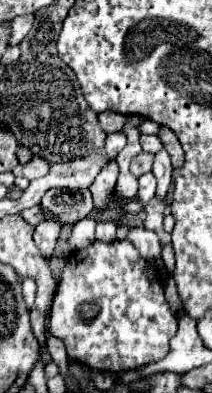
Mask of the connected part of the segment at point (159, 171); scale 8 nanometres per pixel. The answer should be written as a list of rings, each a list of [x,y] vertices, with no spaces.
[[[162,149],[154,155],[154,169],[152,169],[156,181],[158,181],[158,189],[156,189],[156,199],[164,199],[168,193],[168,187],[172,183],[172,165],[170,165],[170,155]]]

